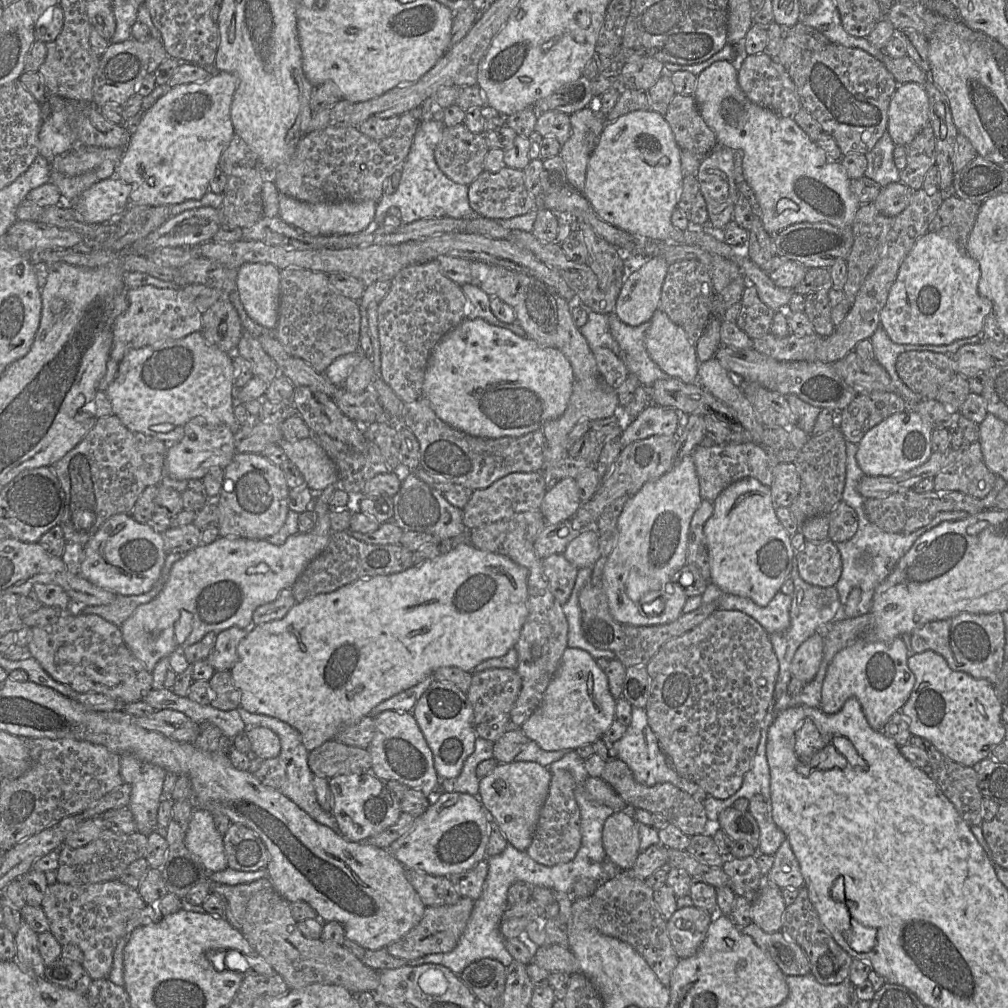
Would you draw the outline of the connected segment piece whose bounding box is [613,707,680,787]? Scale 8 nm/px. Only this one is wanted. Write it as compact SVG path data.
M632 708L632 718L624 736L613 743L617 758L624 761L631 769L634 778L641 784L652 786L669 782L679 786L680 776L676 769L667 764L668 757L659 746L658 739L648 724L648 717L644 708Z

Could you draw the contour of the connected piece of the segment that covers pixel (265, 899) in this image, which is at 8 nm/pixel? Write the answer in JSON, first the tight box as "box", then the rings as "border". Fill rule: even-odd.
{"box":[241,889,379,994],"border":[[[264,889],[255,893],[247,903],[241,933],[253,947],[284,979],[289,990],[300,989],[311,984],[338,985],[351,994],[374,991],[379,986],[378,971],[366,966],[342,944],[323,939],[306,938],[293,918],[290,902],[275,889]]]}

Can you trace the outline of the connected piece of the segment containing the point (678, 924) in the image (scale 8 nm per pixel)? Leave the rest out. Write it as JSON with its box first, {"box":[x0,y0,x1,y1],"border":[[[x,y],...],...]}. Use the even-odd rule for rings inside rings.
{"box":[667,906,711,959],"border":[[[696,906],[677,909],[667,921],[672,946],[680,959],[696,954],[706,938],[711,915]]]}

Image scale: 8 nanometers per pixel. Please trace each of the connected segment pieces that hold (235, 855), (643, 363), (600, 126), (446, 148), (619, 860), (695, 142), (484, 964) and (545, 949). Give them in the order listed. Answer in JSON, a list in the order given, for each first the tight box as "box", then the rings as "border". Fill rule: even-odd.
[{"box":[223,823,269,871],"border":[[[231,823],[223,835],[228,867],[239,871],[257,871],[265,868],[269,854],[261,838],[248,827]]]},{"box":[608,312,672,388],"border":[[[613,312],[608,315],[610,332],[620,347],[620,357],[630,374],[639,379],[641,386],[650,388],[657,380],[672,378],[664,373],[650,358],[645,336],[651,320],[639,326],[629,326]]]},{"box":[561,107,605,193],"border":[[[590,107],[570,114],[571,135],[561,146],[568,184],[580,193],[584,191],[590,156],[605,126],[601,117]]]},{"box":[435,123,488,186],"border":[[[461,123],[445,126],[435,149],[435,160],[449,179],[469,186],[484,171],[488,151],[484,134],[474,133]]]},{"box":[603,807,640,870],"border":[[[627,807],[610,815],[603,827],[603,847],[609,859],[622,870],[629,870],[633,867],[640,854],[640,838],[637,821],[632,817],[630,811],[635,808]]]},{"box":[665,94,718,159],"border":[[[675,94],[665,114],[680,150],[705,159],[718,144],[715,133],[703,120],[693,95]]]},{"box":[459,958,506,1007],"border":[[[485,958],[469,964],[459,978],[477,1000],[490,1007],[505,990],[506,967],[497,960]]]},{"box":[534,944,579,975],"border":[[[547,944],[535,949],[534,963],[548,972],[562,972],[569,975],[579,972],[579,964],[569,948],[558,944]]]}]

